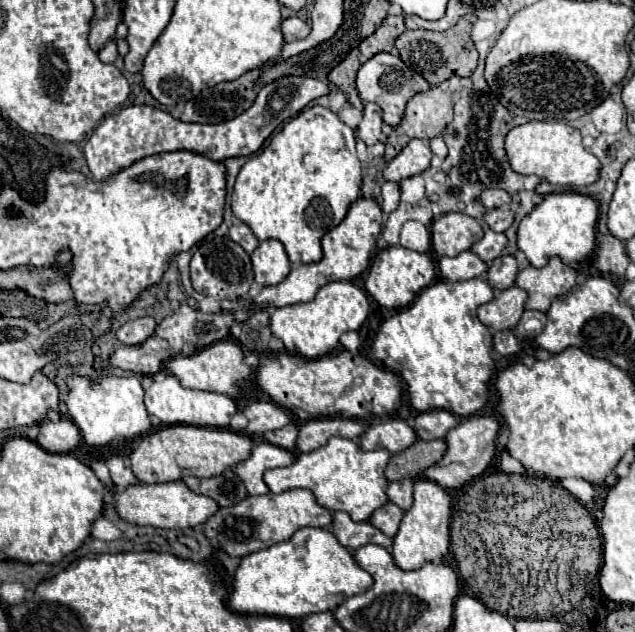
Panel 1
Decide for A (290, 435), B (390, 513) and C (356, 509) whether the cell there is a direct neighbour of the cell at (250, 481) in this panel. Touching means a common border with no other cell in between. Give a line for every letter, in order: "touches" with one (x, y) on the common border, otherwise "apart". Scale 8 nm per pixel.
A: touches (277, 446)
B: apart
C: touches (275, 468)

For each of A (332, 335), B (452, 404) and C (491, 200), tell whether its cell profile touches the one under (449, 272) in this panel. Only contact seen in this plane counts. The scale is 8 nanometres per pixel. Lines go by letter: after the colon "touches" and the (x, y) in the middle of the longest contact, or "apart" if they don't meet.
A: apart
B: touches (462, 280)
C: apart

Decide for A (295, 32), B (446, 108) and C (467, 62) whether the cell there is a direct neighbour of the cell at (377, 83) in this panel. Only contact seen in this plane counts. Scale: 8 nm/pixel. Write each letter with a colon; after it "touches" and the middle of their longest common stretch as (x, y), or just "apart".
A: apart
B: touches (408, 101)
C: touches (415, 71)

